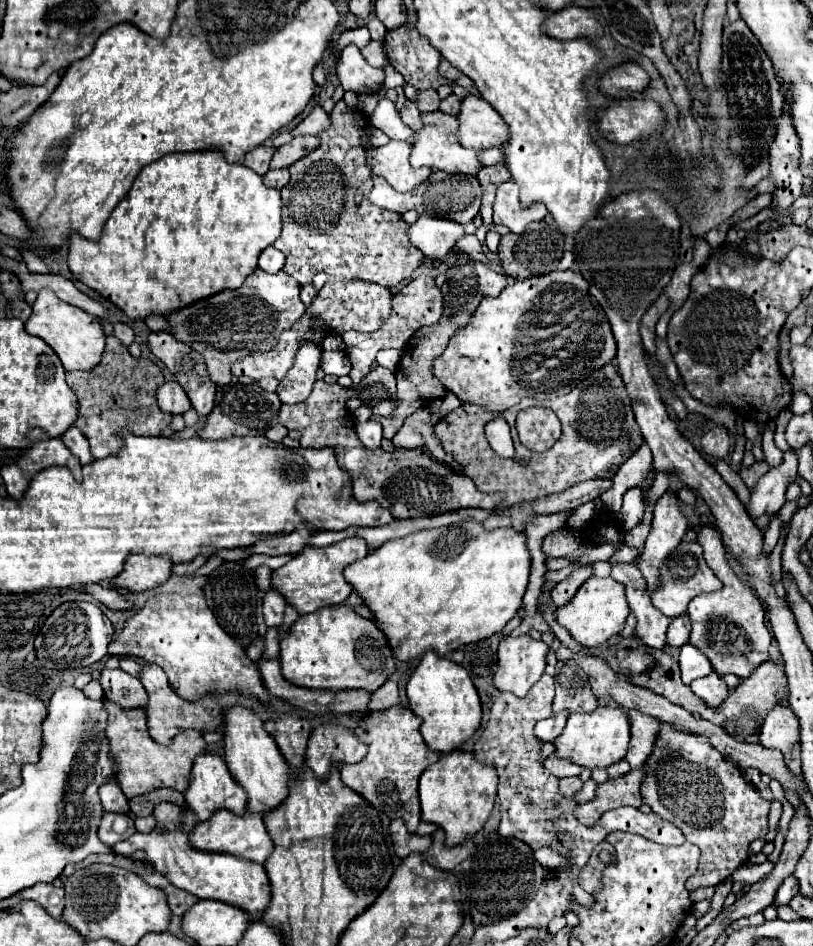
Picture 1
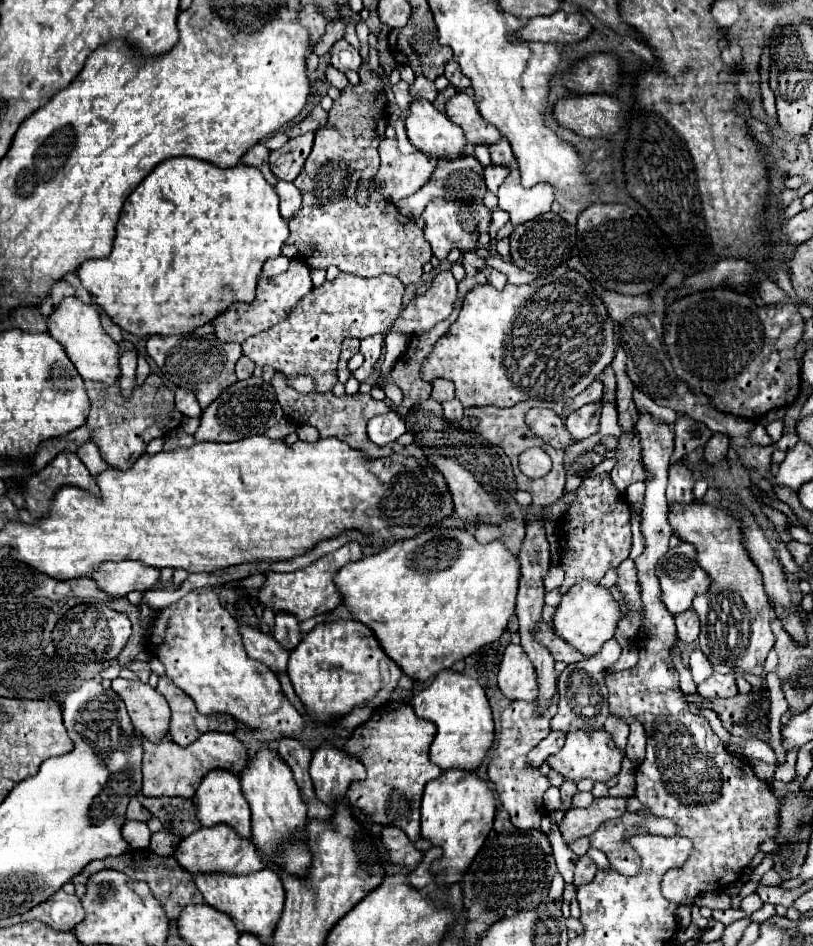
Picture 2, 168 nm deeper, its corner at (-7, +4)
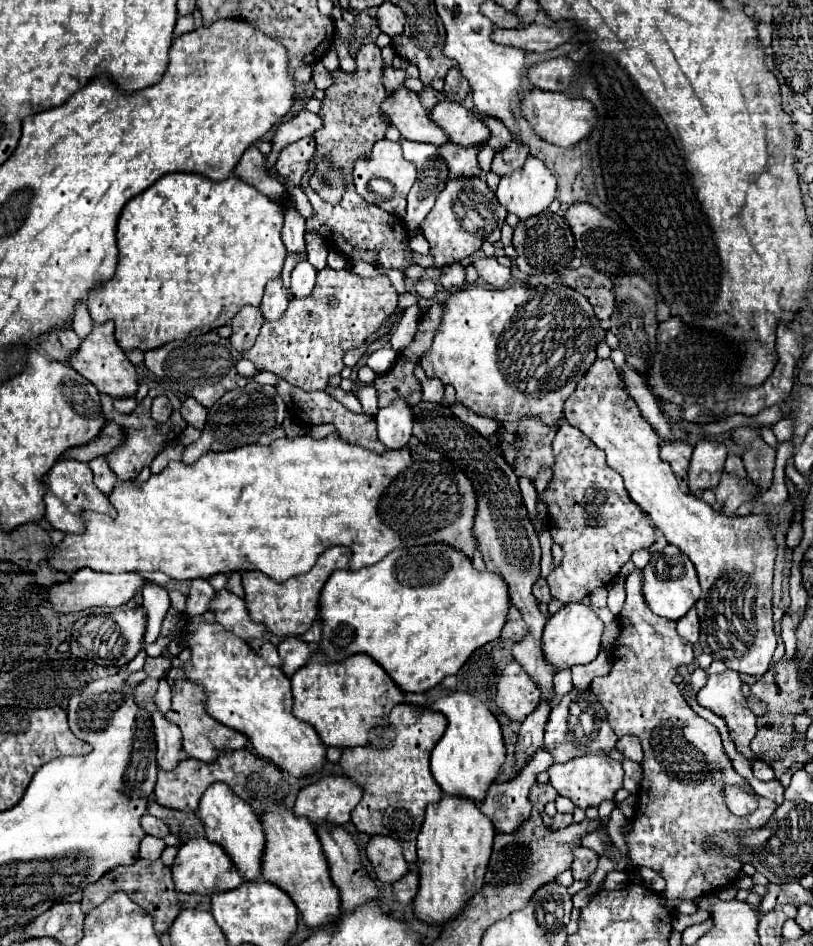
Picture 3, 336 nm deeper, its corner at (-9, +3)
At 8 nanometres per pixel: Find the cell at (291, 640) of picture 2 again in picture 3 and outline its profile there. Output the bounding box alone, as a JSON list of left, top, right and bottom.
[278,637,310,677]

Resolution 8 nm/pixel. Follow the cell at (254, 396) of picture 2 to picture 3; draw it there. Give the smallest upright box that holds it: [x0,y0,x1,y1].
[182,381,288,463]

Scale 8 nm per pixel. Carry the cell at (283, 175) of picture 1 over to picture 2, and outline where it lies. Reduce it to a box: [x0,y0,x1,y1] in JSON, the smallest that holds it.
[276,180,300,222]

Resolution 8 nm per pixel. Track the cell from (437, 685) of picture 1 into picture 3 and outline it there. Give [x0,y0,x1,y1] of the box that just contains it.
[428,691,506,803]

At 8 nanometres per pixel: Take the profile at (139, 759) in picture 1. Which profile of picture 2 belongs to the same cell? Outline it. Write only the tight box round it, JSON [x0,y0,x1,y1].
[142,732,250,798]

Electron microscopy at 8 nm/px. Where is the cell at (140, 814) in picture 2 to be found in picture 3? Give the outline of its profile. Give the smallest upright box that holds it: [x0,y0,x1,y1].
[140,815,170,837]

